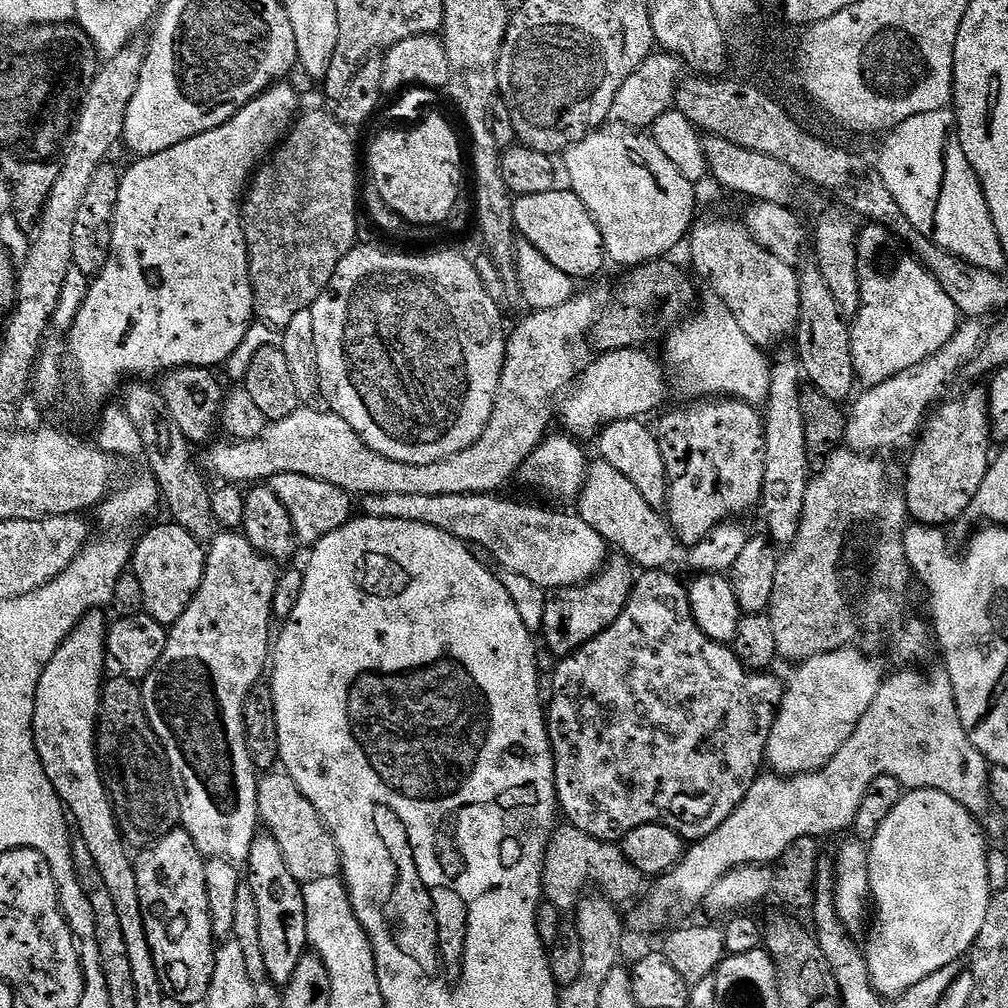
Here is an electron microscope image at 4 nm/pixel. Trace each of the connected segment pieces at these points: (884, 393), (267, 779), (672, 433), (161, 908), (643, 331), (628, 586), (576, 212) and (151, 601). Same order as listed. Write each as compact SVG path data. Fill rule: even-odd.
M965 319L958 327L946 346L942 346L938 353L931 355L917 366L910 366L902 373L892 375L886 382L876 387L861 391L852 410L848 412L847 434L845 445L854 452L874 454L884 448L894 446L913 436L921 429L927 412L939 401L943 395L948 380L977 356L980 347L987 336L987 327L981 319Z
M273 770L259 777L256 793L258 794L258 810L260 811L259 823L263 827L265 824L268 827L265 828L267 835L272 836L274 842L278 842L278 846L282 850L282 858L286 858L286 867L289 868L290 874L294 874L294 878L301 886L310 882L318 882L318 878L341 875L340 848L329 834L318 810L314 810L314 806L304 797L302 790L298 790L294 778L290 778L283 770Z
M700 398L695 402L697 404L688 404L673 412L665 411L665 416L654 424L656 441L664 455L668 475L666 519L674 526L677 541L685 549L702 542L702 538L720 524L740 518L752 507L755 509L760 502L766 470L764 417L753 405L731 398Z
M182 826L173 832L159 837L153 848L148 848L135 857L136 877L138 878L138 902L142 902L142 918L146 926L146 938L154 954L154 966L164 987L165 997L177 1000L180 1004L196 1004L207 1001L210 978L214 974L214 962L218 942L210 922L210 902L206 902L205 857L201 856L194 838Z
M668 258L651 260L627 273L628 277L625 278L616 301L607 305L606 311L590 333L591 343L597 353L648 346L651 340L661 341L689 315L688 307L696 296L696 288L692 285L693 277L688 277L678 265L671 264L670 261Z
M612 554L607 557L603 568L582 584L558 588L544 604L544 640L556 658L577 652L588 640L606 630L632 597L634 565L627 556Z
M553 190L516 196L513 214L517 233L527 243L534 245L553 266L558 266L562 274L583 282L598 275L606 265L602 230L598 230L598 222L594 222L590 210L586 210L582 198L578 198L576 192Z
M167 522L152 528L134 544L130 571L142 582L144 612L153 616L158 623L171 626L186 614L196 591L202 586L206 548L181 524Z

